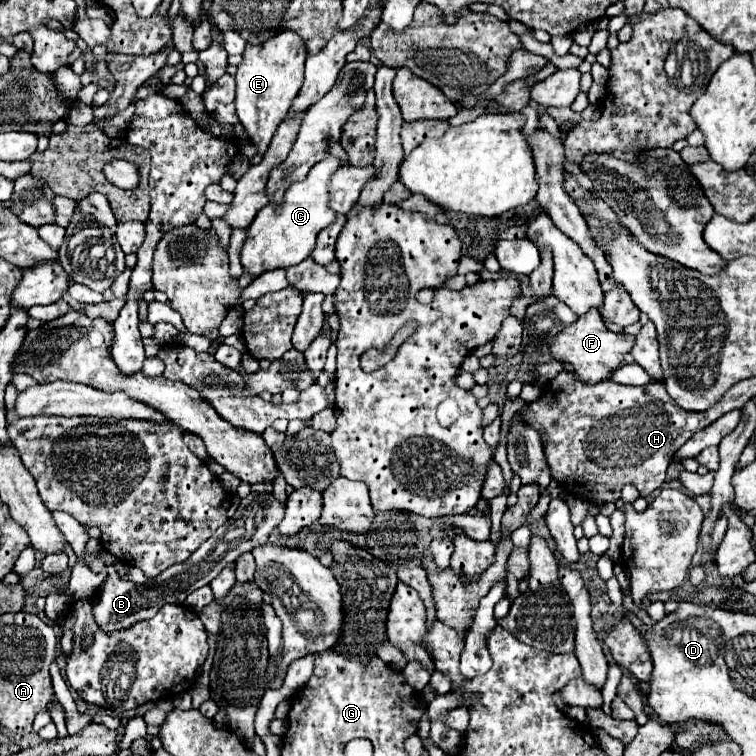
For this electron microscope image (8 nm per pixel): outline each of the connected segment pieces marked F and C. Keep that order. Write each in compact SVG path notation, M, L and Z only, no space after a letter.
M589 311L581 315L575 323L567 325L551 343L551 355L555 359L563 359L573 365L573 371L577 371L579 379L587 385L601 383L613 375L615 369L625 365L625 355L633 349L635 337L625 333L611 333L605 323L601 321L599 311Z
M327 157L311 167L307 177L299 183L293 183L279 205L265 205L253 219L253 223L247 227L247 237L241 247L241 265L245 273L249 273L253 279L257 279L265 271L273 269L287 269L291 265L301 263L311 255L315 249L315 237L317 233L333 223L333 209L329 209L329 177L341 167L341 163L335 157Z

